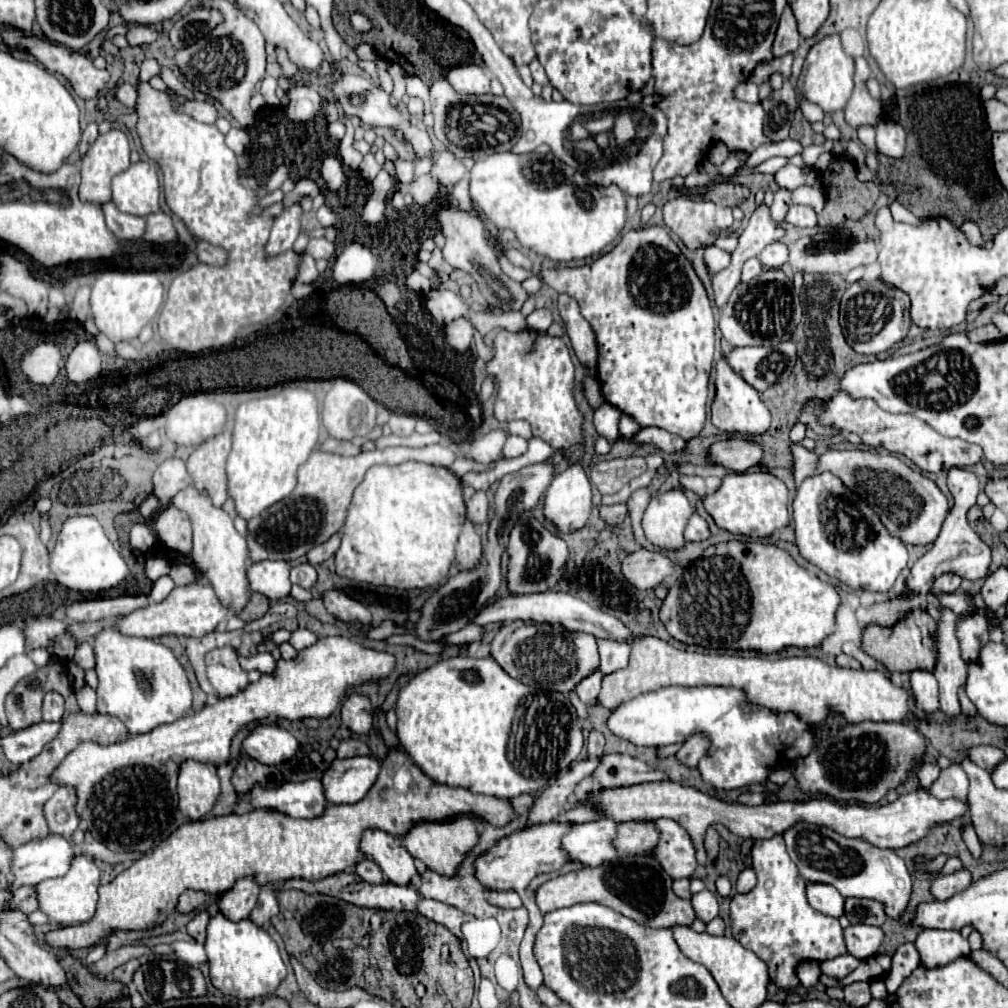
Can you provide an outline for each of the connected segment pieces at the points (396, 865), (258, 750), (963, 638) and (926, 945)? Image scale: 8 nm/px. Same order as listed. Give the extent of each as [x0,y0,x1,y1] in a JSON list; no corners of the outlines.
[[360,829,418,885],[244,725,298,765],[956,603,990,663],[916,929,970,969]]

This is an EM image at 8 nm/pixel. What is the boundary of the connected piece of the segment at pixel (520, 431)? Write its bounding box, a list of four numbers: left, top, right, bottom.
[508,421,532,439]

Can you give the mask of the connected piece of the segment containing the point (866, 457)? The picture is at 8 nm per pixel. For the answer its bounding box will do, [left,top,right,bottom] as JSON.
[816,449,950,545]

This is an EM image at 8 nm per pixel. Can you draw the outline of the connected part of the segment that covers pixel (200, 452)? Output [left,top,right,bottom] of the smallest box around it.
[186,431,232,507]

